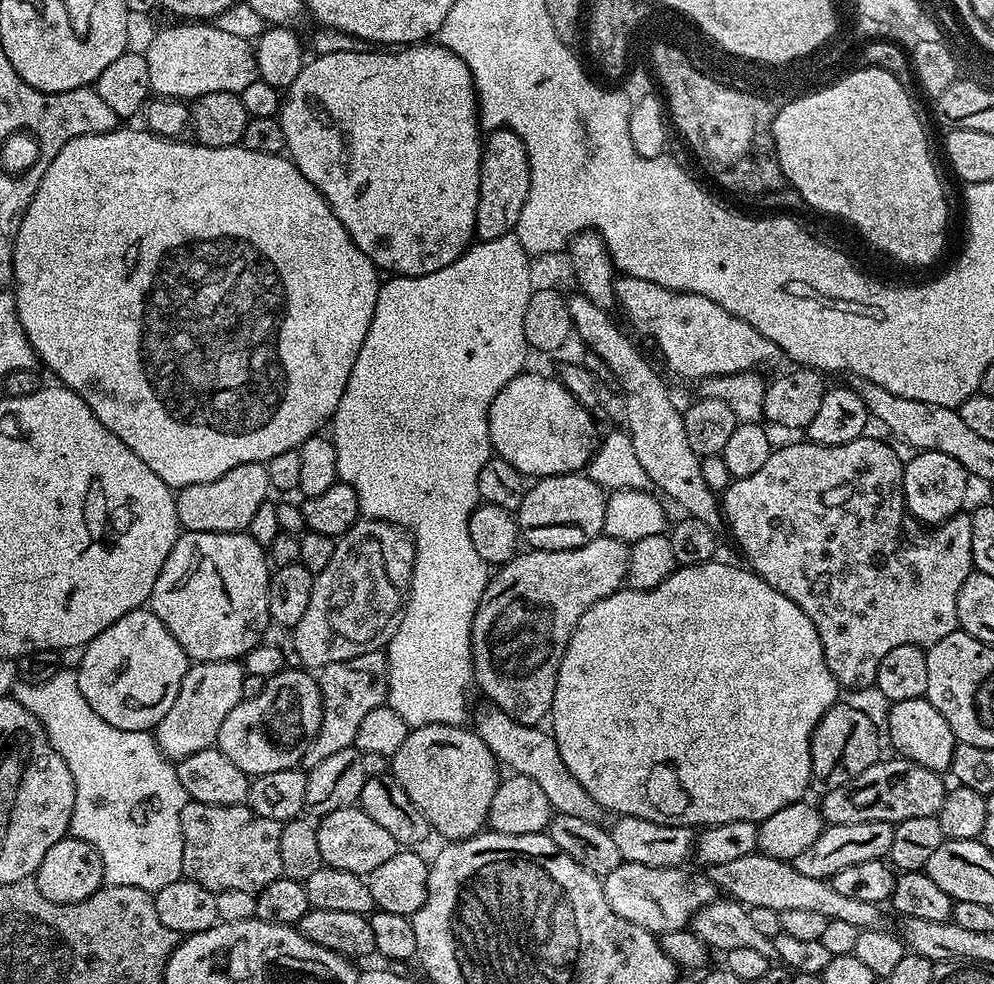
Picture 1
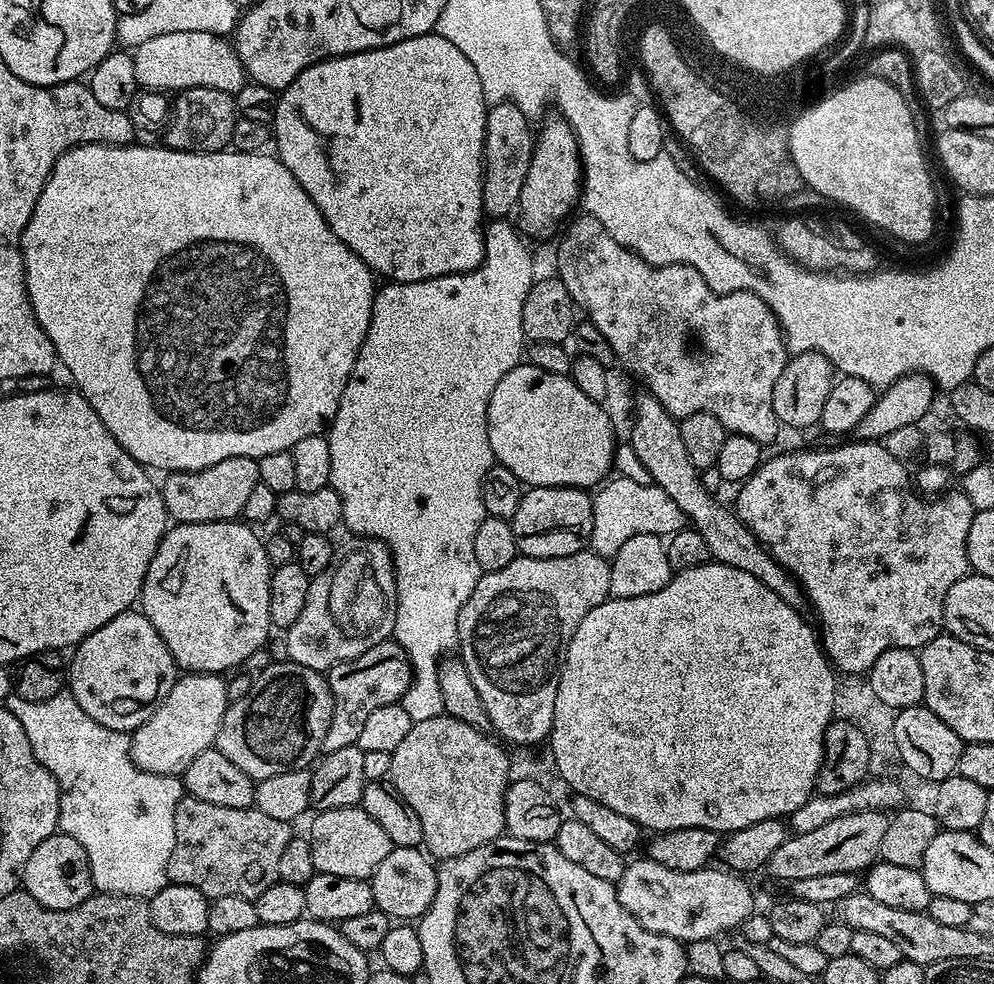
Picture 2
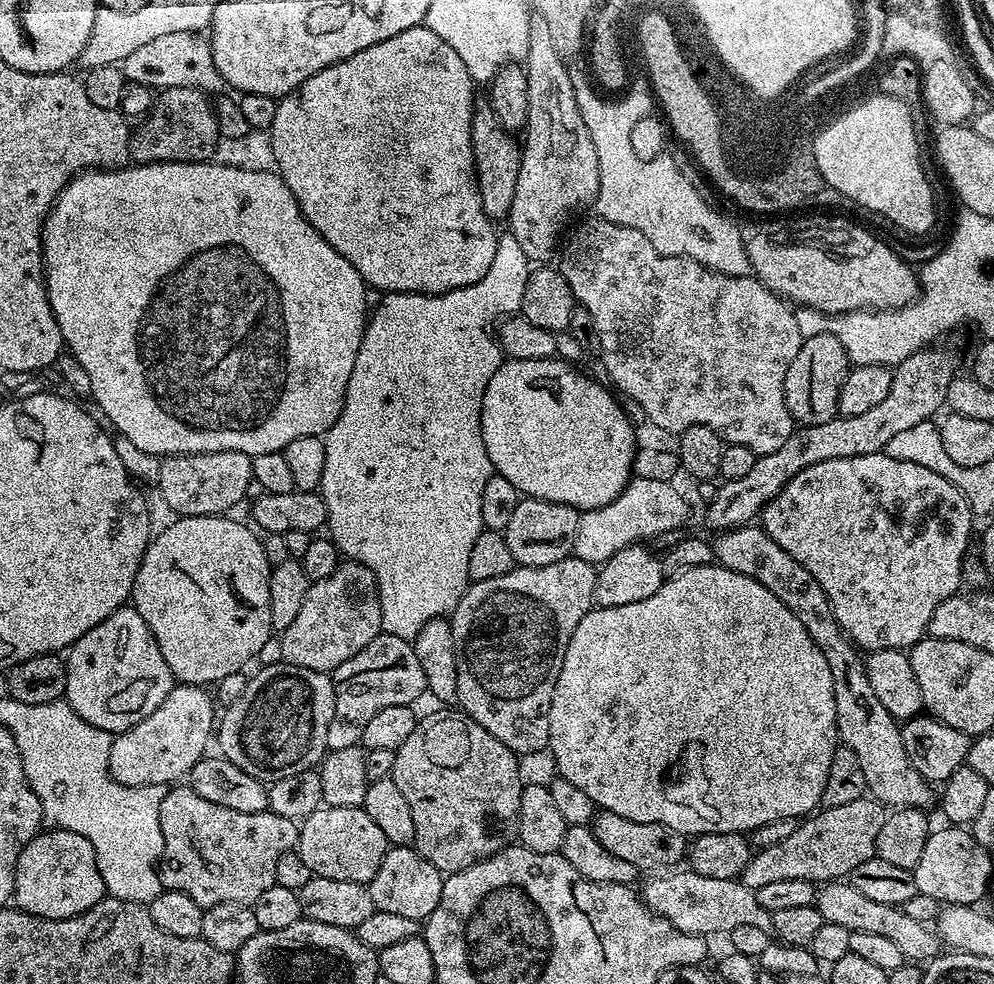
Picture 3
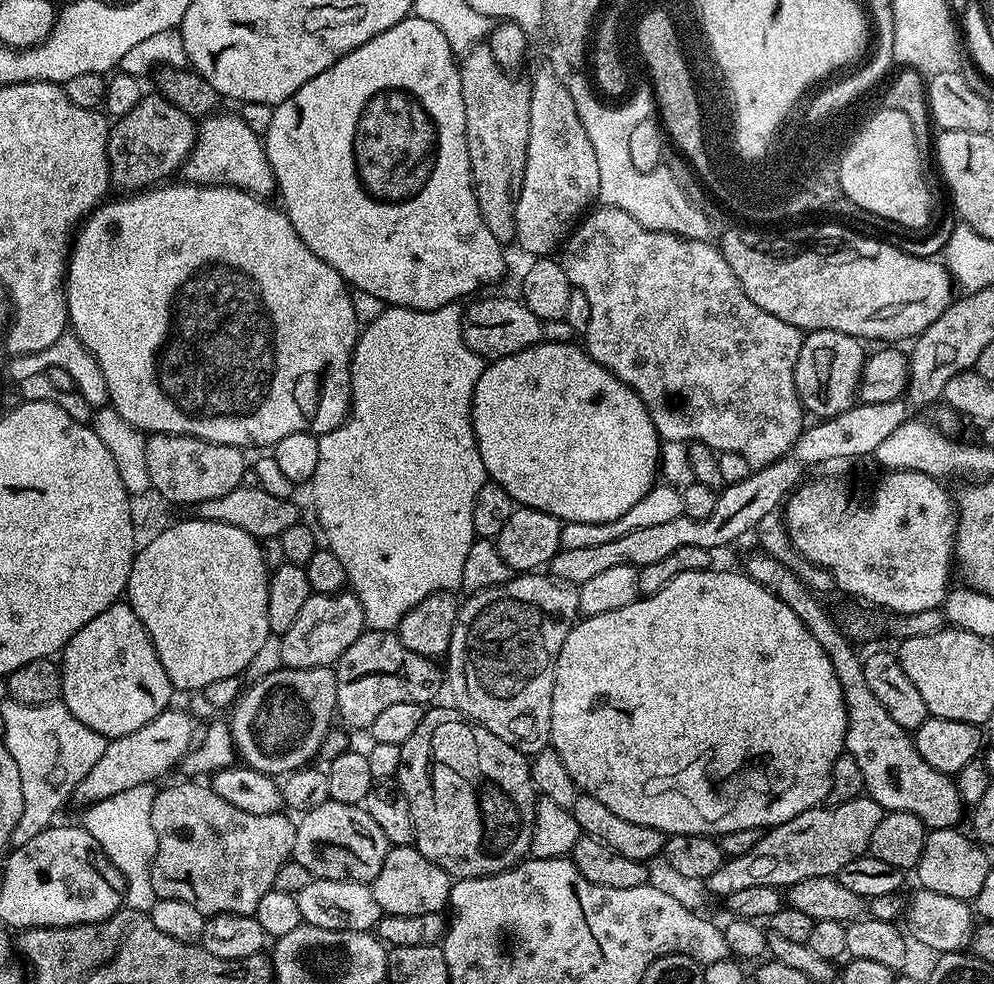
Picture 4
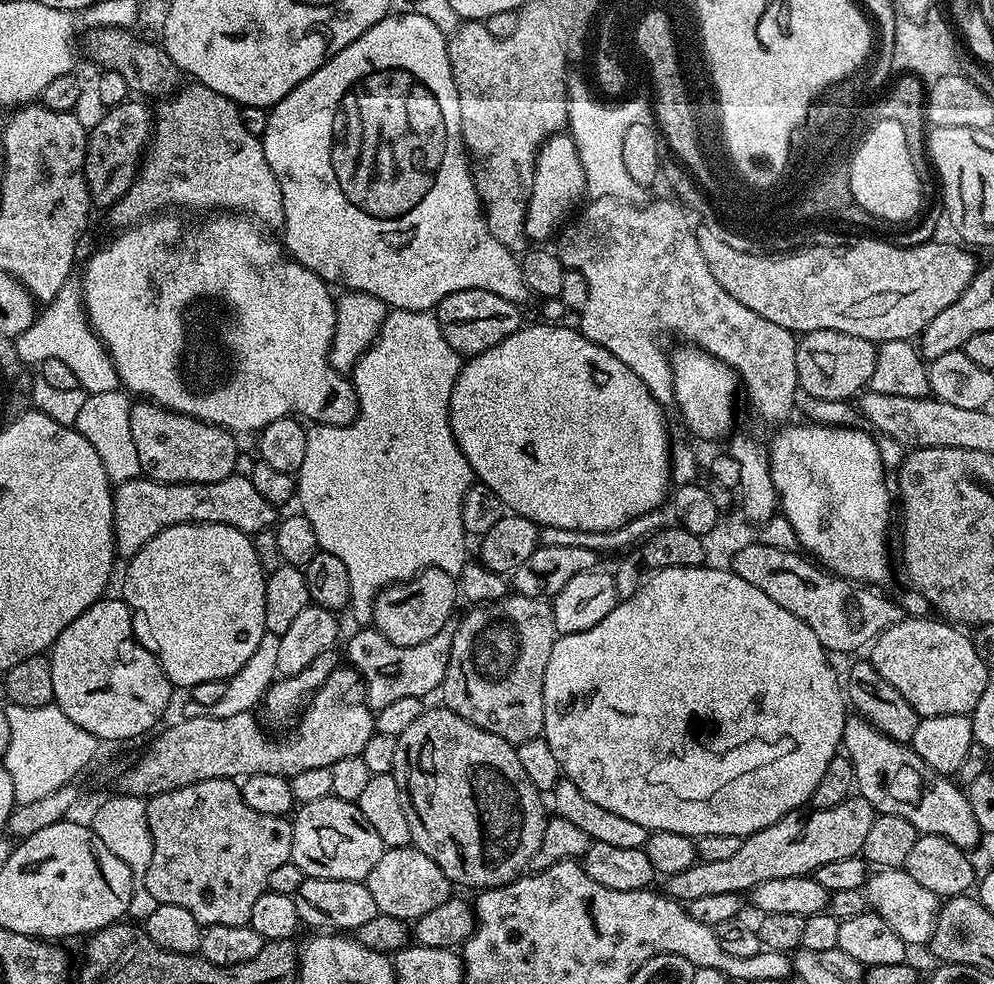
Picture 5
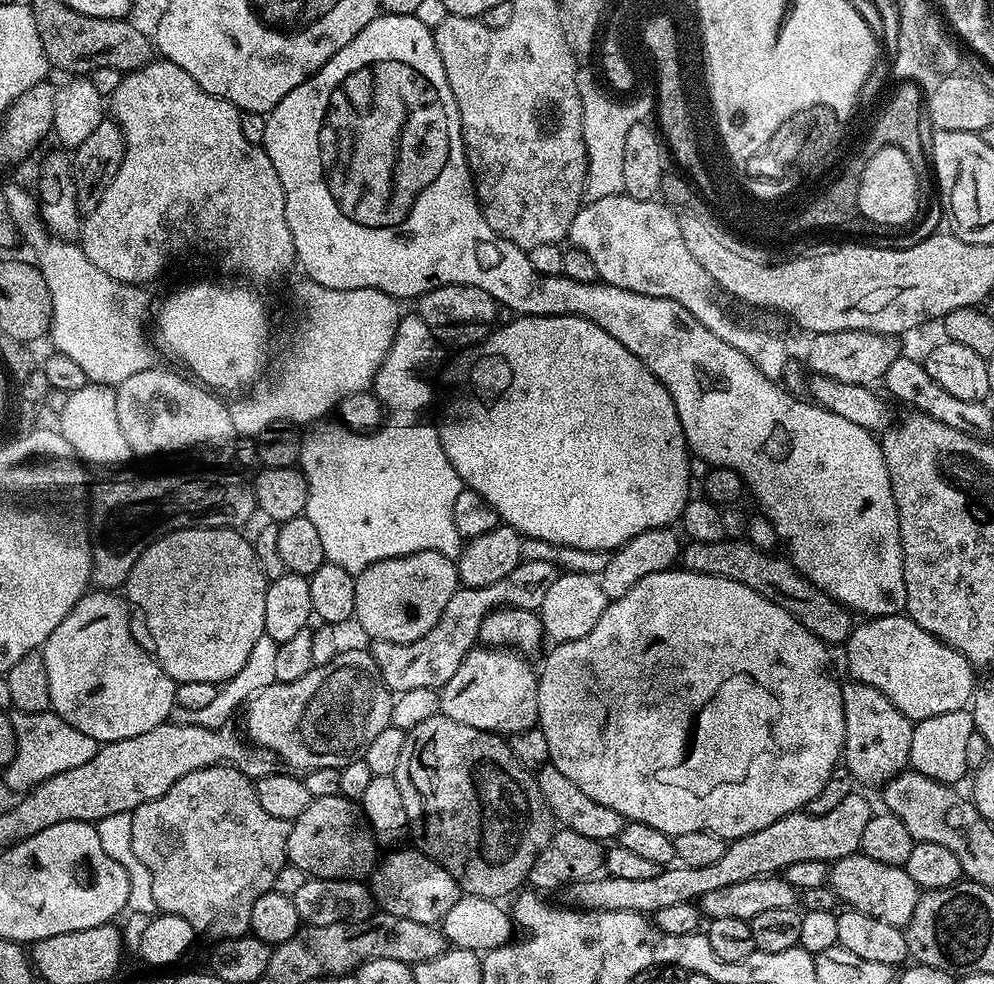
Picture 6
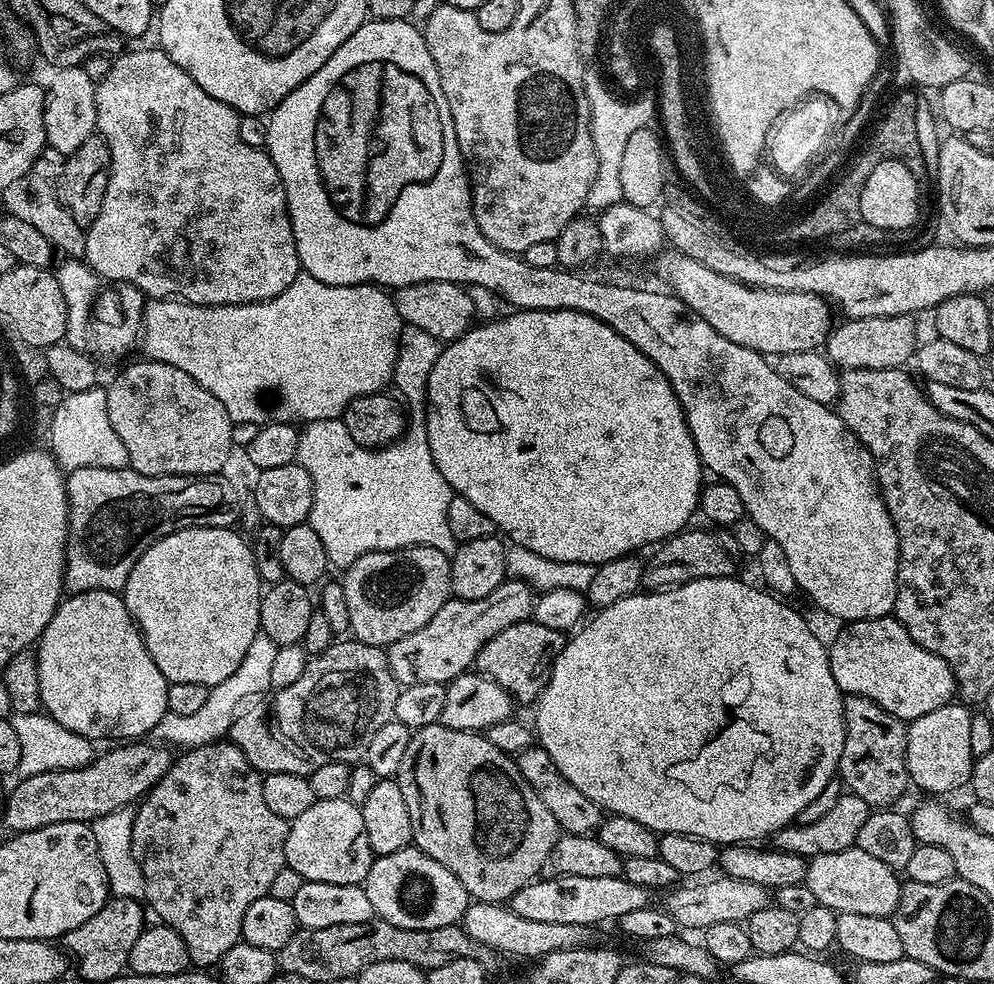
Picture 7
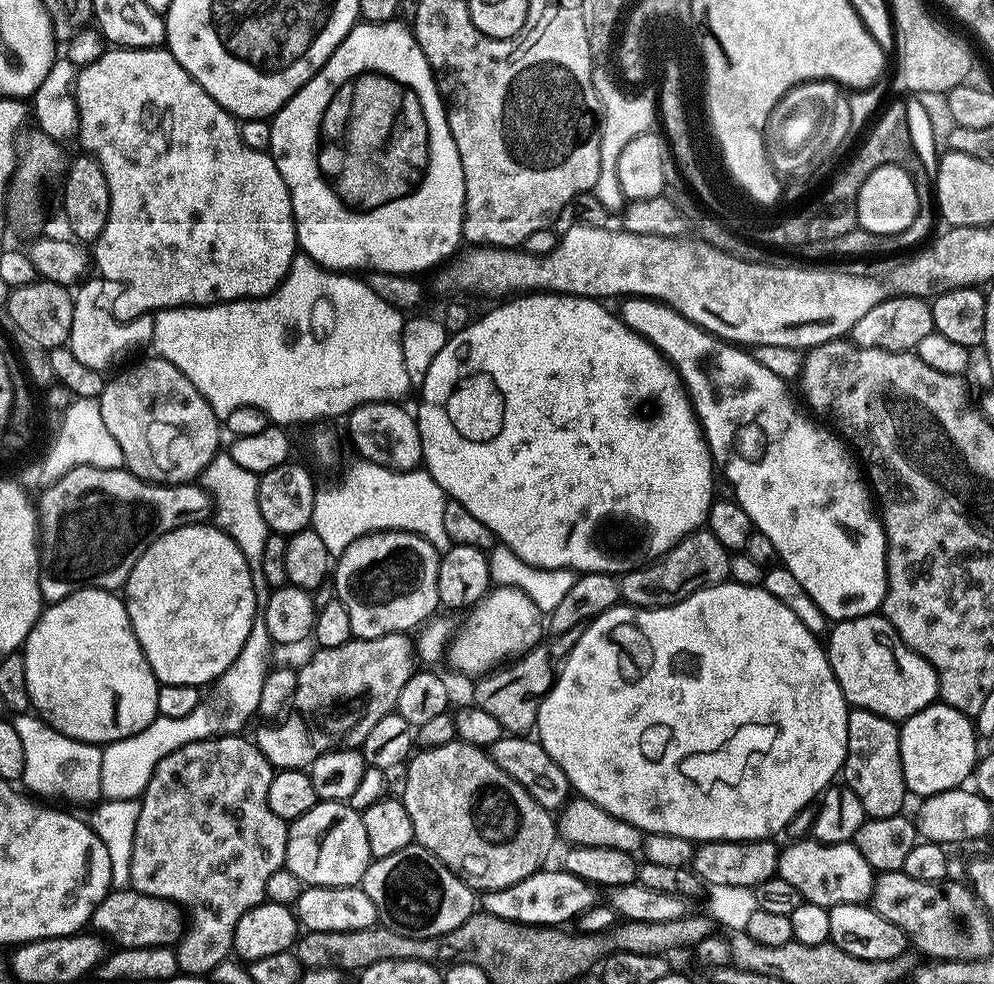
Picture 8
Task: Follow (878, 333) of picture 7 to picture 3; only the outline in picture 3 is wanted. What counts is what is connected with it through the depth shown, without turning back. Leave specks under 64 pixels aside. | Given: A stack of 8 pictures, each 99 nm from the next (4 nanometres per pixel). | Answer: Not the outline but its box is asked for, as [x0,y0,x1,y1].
[784,333,850,425]

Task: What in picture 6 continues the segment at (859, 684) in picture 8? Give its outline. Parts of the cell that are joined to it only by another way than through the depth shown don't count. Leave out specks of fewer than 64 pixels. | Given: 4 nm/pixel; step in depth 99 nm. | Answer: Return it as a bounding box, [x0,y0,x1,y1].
[842,614,978,722]

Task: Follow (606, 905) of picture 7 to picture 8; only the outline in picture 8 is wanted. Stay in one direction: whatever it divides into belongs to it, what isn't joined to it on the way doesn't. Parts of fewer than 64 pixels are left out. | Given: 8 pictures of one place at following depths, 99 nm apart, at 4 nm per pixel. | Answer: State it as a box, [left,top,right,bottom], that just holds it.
[483,867,598,928]

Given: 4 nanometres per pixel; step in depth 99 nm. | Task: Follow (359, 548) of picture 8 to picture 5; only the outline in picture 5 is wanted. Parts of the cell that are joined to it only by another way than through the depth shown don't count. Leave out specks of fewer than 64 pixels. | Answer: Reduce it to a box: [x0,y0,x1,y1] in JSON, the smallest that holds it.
[372,568,458,646]

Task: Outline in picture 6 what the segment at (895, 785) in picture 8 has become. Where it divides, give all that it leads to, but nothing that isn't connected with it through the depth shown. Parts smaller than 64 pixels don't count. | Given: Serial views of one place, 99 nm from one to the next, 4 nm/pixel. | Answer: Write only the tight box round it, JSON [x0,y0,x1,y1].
[840,679,914,786]

